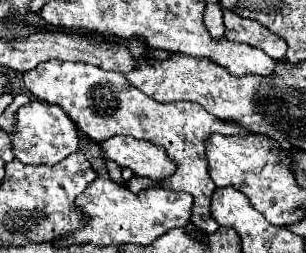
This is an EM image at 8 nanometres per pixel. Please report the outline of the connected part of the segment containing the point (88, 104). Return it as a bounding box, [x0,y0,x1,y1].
[22,61,232,233]

